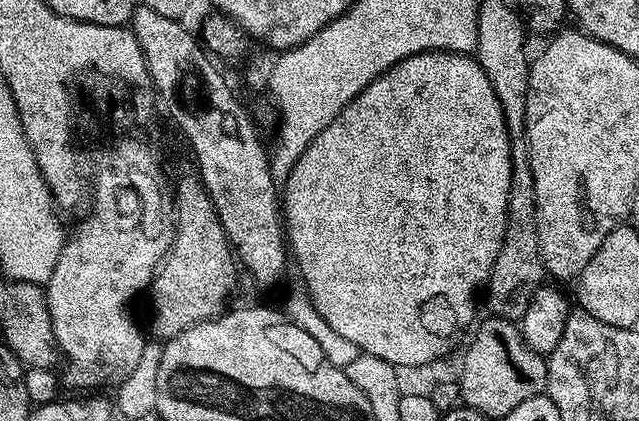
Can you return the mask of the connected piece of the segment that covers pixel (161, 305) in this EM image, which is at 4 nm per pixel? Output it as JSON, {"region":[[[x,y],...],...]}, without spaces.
{"region":[[[198,176],[183,177],[173,189],[177,220],[171,250],[163,258],[155,280],[149,286],[151,293],[151,329],[162,339],[181,335],[189,327],[218,317],[228,308],[231,288],[235,285],[237,258],[221,227],[221,219]]]}

